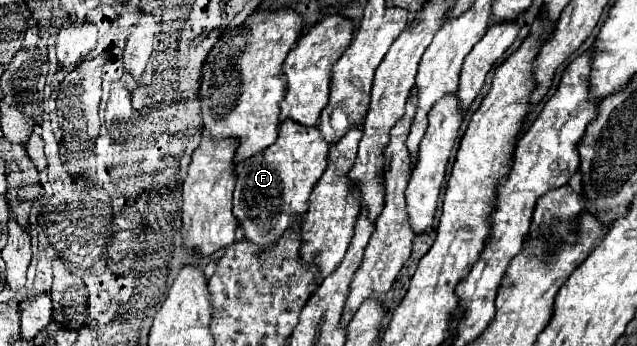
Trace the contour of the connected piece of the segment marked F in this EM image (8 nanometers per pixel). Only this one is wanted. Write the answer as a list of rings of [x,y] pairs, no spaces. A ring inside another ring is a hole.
[[[285,120],[279,126],[279,138],[275,144],[237,166],[233,214],[241,222],[245,238],[261,248],[271,246],[293,224],[295,216],[303,218],[309,206],[309,194],[327,168],[327,150],[329,144],[317,126]]]

